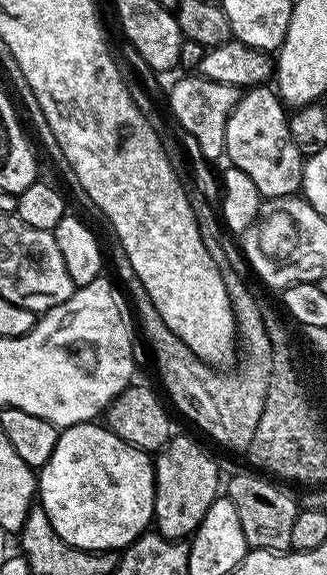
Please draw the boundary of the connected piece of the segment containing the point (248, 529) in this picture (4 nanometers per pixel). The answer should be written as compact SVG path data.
M257 472L249 473L253 474L235 475L230 480L227 490L227 497L231 504L235 504L235 513L239 516L243 536L254 550L288 551L291 547L291 531L295 525L299 503L287 491L280 490L272 477L262 476Z

